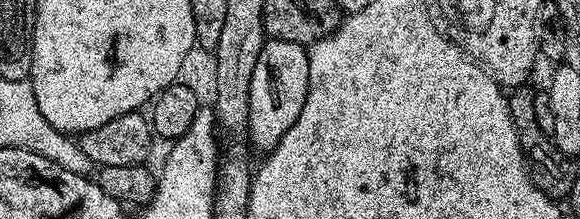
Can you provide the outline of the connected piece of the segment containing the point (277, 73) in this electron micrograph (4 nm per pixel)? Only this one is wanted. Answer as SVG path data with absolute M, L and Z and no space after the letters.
M272 38L264 41L261 56L257 56L257 68L253 68L253 80L249 84L249 142L262 152L269 152L297 124L301 108L305 108L305 96L309 92L308 47L301 43L289 43Z

